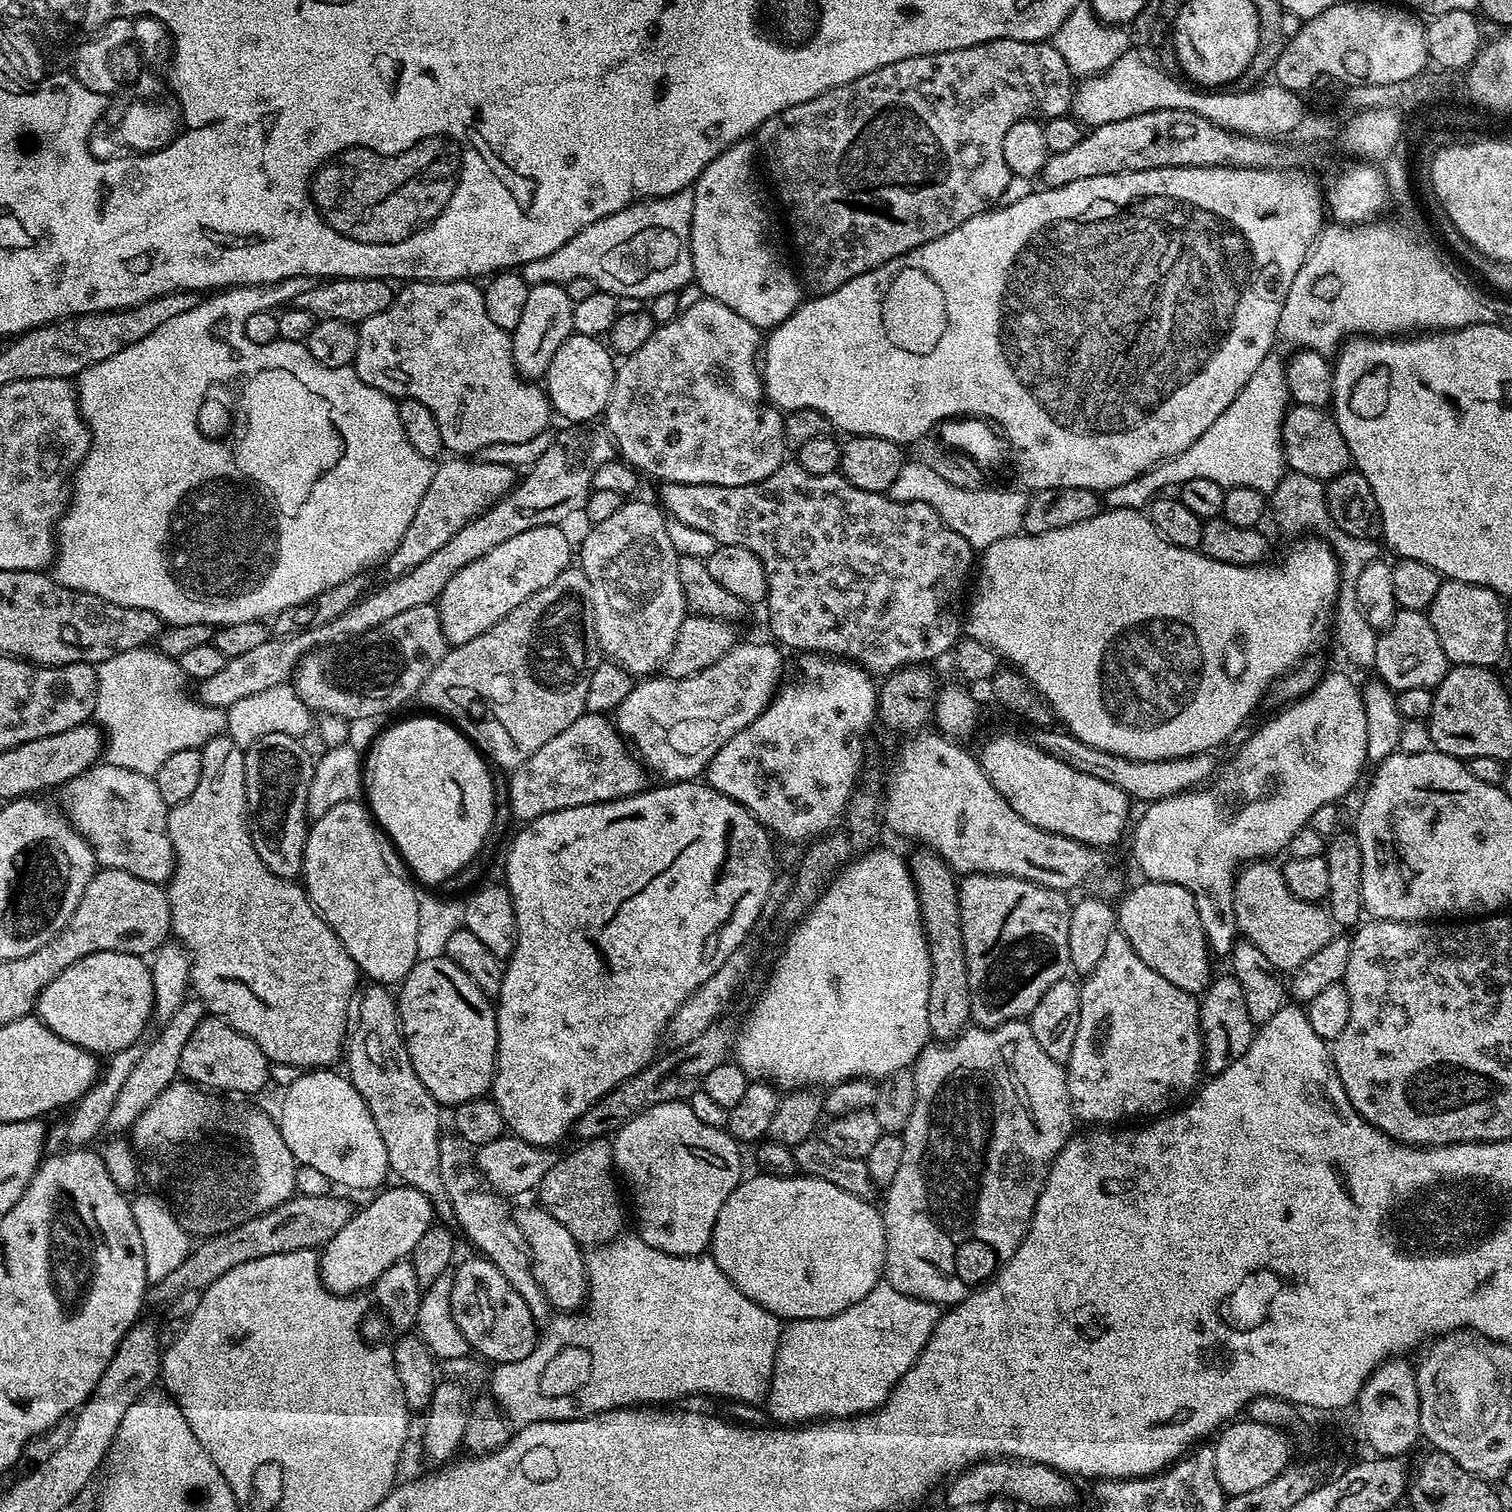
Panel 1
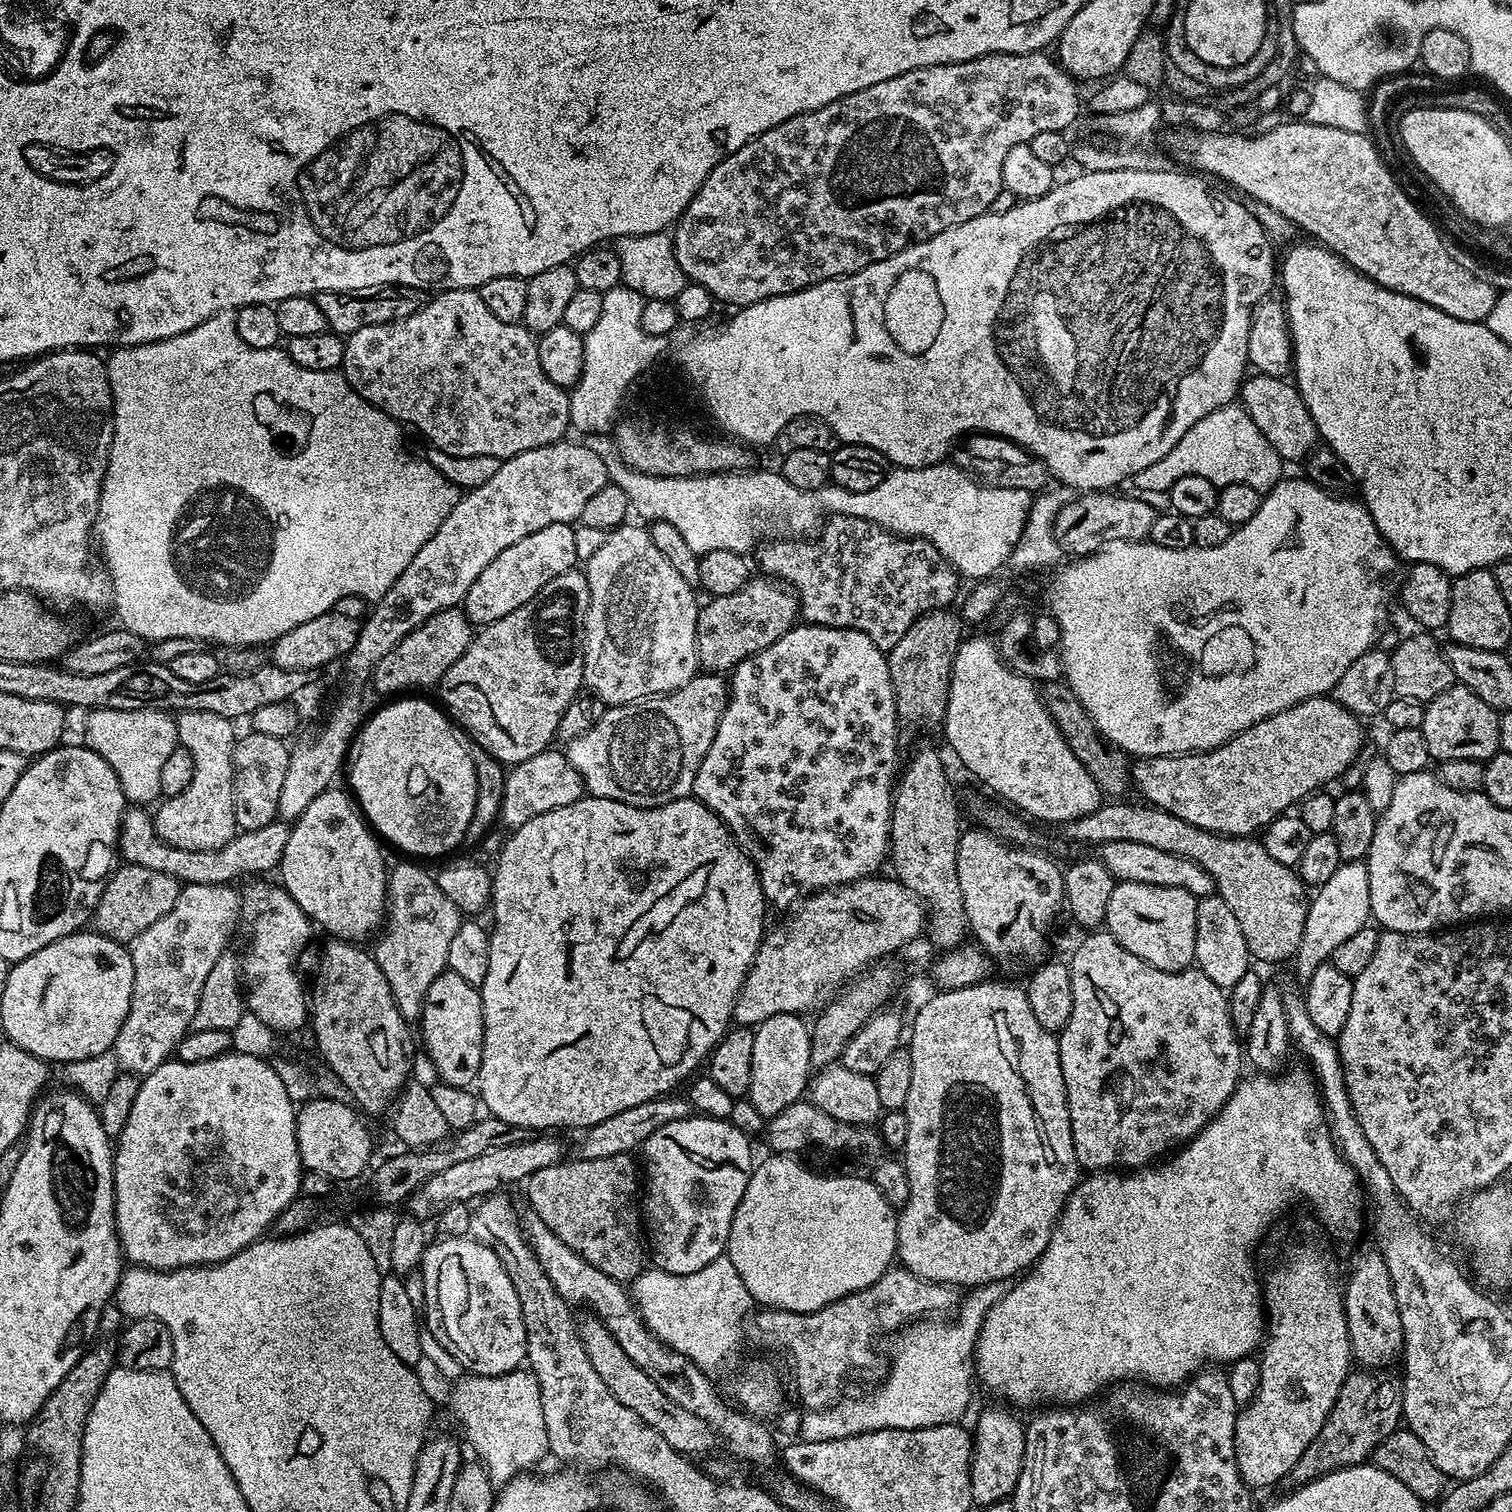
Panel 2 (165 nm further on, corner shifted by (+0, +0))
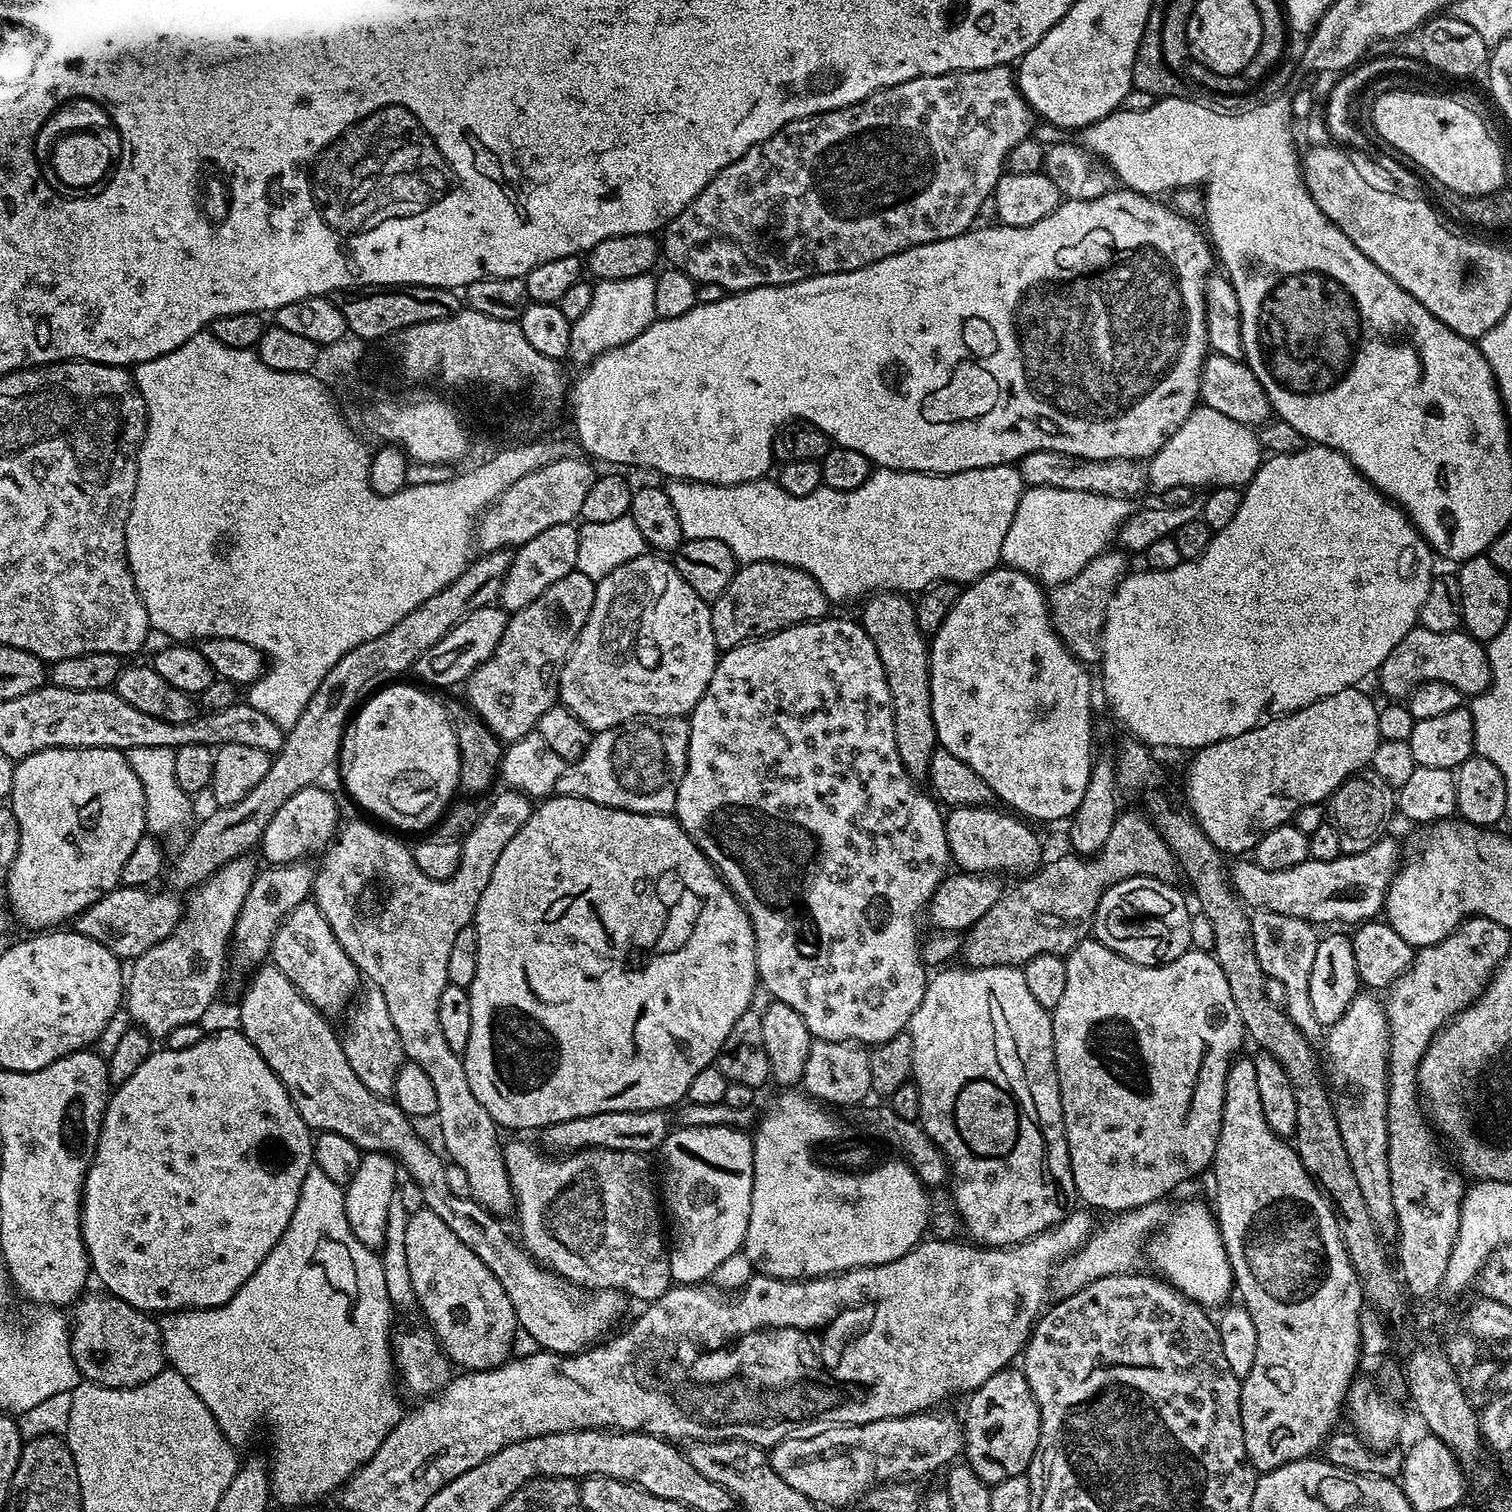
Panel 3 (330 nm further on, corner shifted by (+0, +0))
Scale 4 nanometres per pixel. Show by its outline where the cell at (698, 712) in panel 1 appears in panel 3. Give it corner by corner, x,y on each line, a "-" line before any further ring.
653,716
602,730
591,737
580,760
565,767
555,795
586,798
627,812
675,813
689,742
688,721
682,716

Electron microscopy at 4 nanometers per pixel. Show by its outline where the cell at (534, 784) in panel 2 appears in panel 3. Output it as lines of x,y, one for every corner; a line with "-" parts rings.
497,791
491,797
493,800
489,802
488,809
465,834
460,844
460,865
450,878
426,878
426,874
418,870
412,857
412,849
407,843
404,845
402,841
395,840
391,831
375,823
372,825
364,820
352,820
337,831
332,843
324,849
319,857
320,868
318,864
312,882
314,902
318,910
322,910
326,922
330,922
334,938
338,938
342,950
350,954
360,973
367,979
368,976
372,979
369,980
371,987
382,990
382,998
386,998
386,1007
390,1010
390,1019
394,1021
394,1030
398,1030
398,1038
402,1038
405,1057
411,1063
422,1066
422,1070
426,1070
430,1077
434,1095
438,1097
435,1119
440,1120
440,1140
444,1143
443,1151
446,1156
448,1151
447,1159
466,1170
472,1199
477,1200
487,1212
501,1218
507,1217
507,1212
509,1215
514,1208
512,1183
506,1170
502,1139
499,1136
501,1133
490,1114
486,1114
486,1106
482,1106
482,1102
474,1098
474,1090
470,1090
470,1082
466,1082
461,1053
450,1050
446,1038
442,1038
442,1022
438,1022
438,998
442,998
442,990
449,986
446,965
450,959
454,937
475,921
482,890
486,890
486,882
490,882
490,874
494,874
498,857
502,850
506,850
510,838
514,838
514,834
518,834
522,825
532,817
534,804
529,797
522,792
503,791

